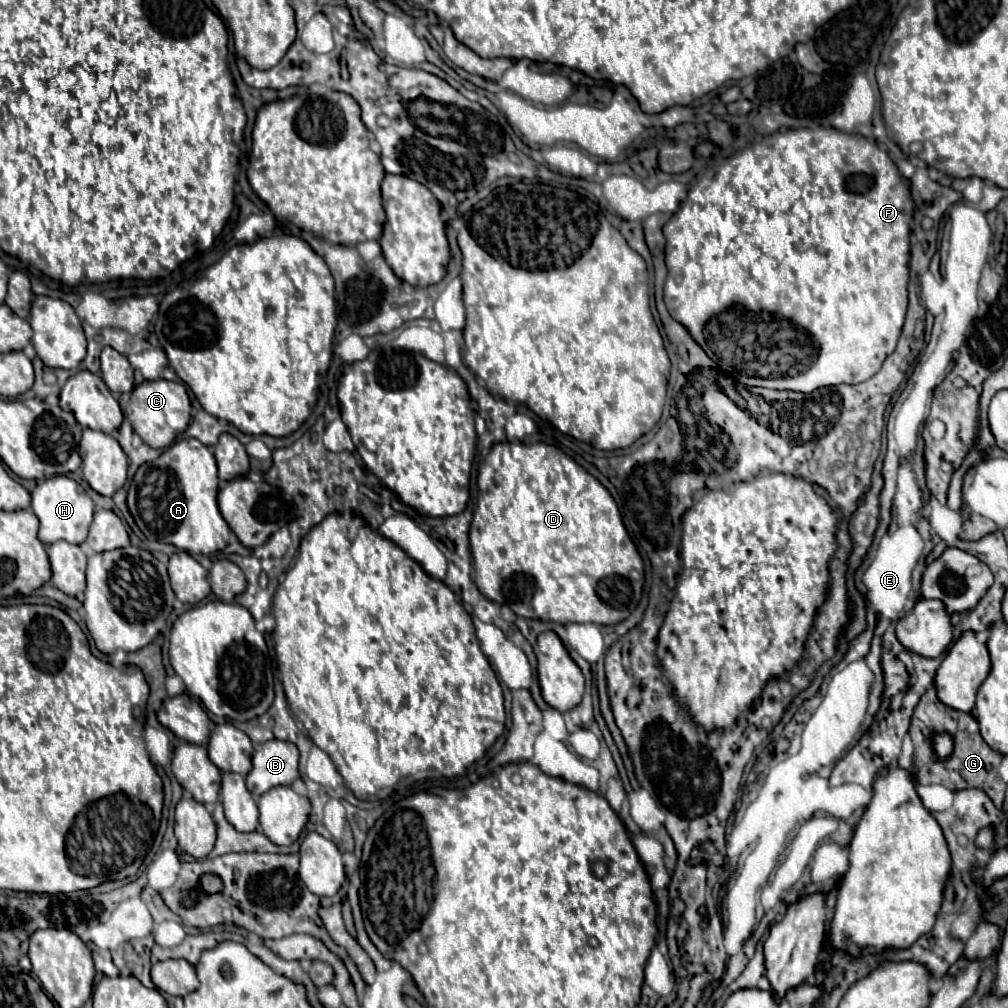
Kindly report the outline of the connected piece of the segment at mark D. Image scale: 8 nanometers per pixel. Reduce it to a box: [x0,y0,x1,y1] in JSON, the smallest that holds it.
[469,442,643,624]

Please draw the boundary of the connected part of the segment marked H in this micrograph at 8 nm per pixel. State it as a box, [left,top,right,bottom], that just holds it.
[31,476,95,544]

